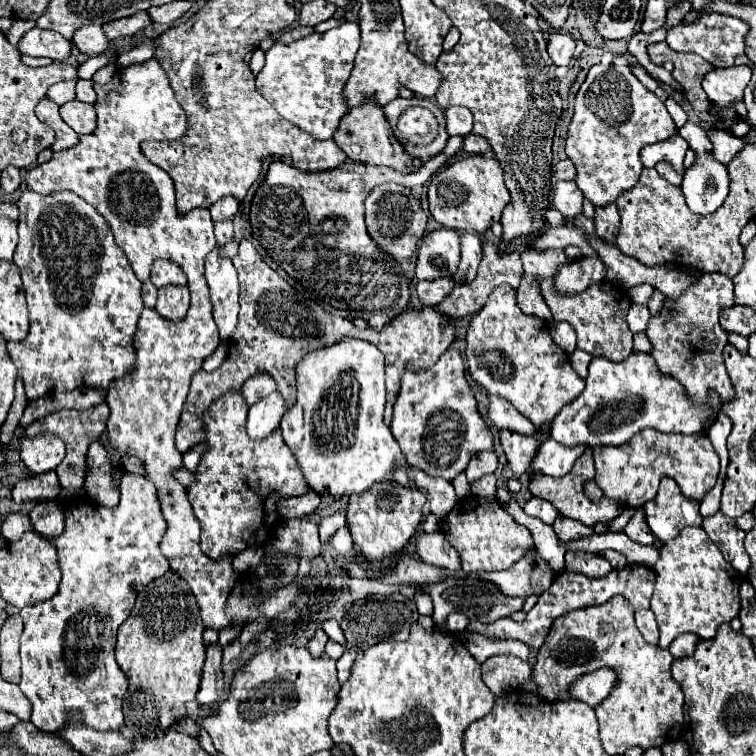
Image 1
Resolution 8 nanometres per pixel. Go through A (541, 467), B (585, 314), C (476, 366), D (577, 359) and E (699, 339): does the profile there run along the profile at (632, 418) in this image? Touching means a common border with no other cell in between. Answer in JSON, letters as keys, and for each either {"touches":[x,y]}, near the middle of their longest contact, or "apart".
{"A":{"touches":[562,444]},"B":{"touches":[611,360]},"C":{"touches":[570,401]},"D":{"touches":[588,367]},"E":{"touches":[675,379]}}

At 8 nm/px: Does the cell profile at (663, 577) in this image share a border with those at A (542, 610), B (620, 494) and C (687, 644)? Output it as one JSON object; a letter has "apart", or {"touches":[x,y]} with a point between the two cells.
{"A":{"touches":[650,607]},"B":"apart","C":{"touches":[684,633]}}

